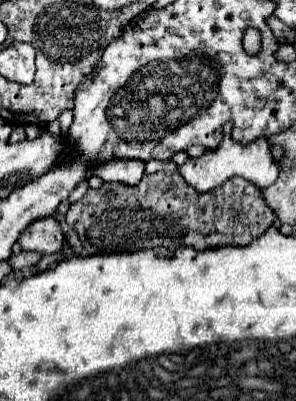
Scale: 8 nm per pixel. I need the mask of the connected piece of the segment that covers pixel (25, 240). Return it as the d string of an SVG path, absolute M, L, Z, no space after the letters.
M54 216L42 218L32 222L24 234L20 234L18 244L24 252L40 252L40 254L54 254L62 250L64 234L60 230L60 224Z

